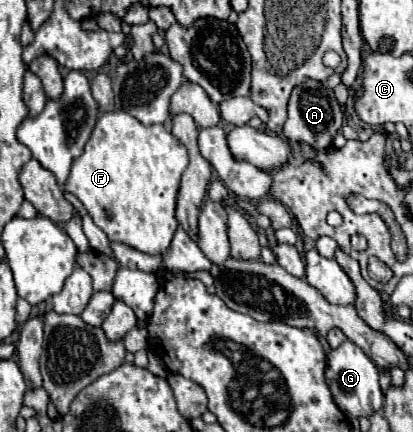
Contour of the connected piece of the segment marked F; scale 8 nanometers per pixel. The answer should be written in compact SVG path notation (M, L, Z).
M106 112L98 118L84 152L72 162L66 190L72 192L88 210L94 224L108 236L110 242L120 242L144 254L168 252L172 236L178 228L174 208L180 186L180 176L188 166L186 148L162 124L142 126L126 112Z

